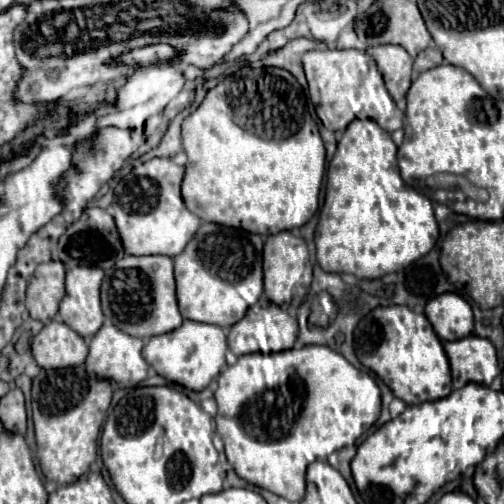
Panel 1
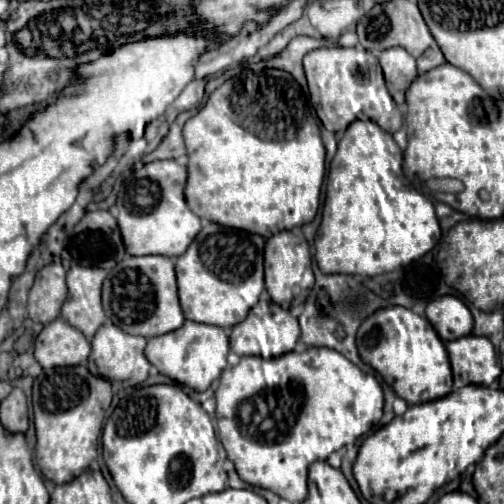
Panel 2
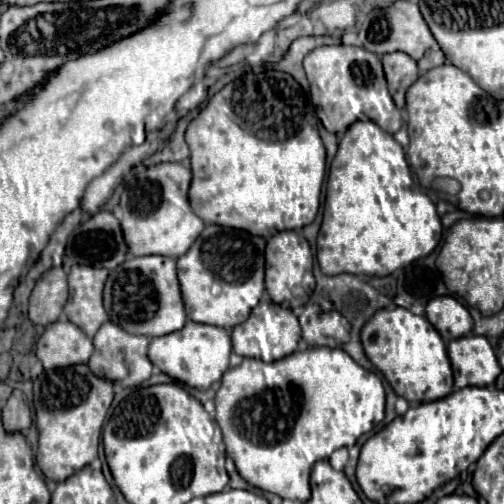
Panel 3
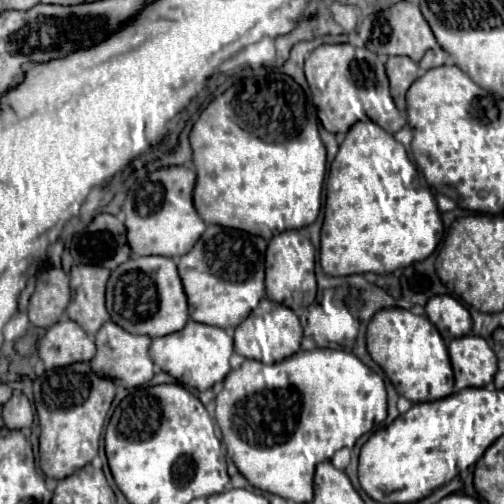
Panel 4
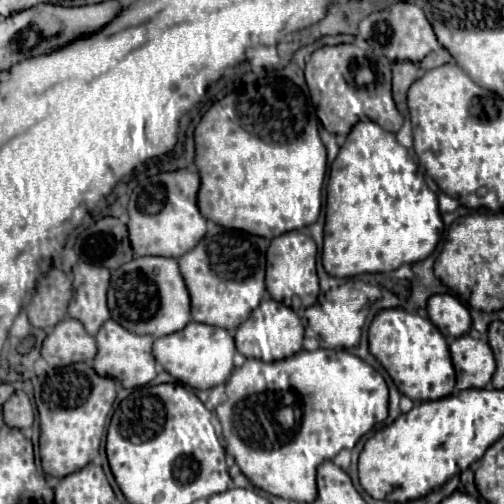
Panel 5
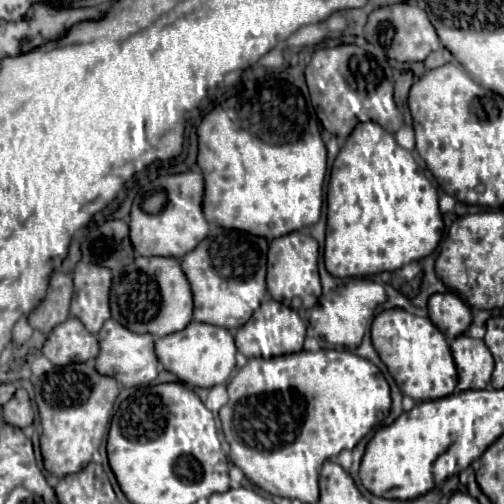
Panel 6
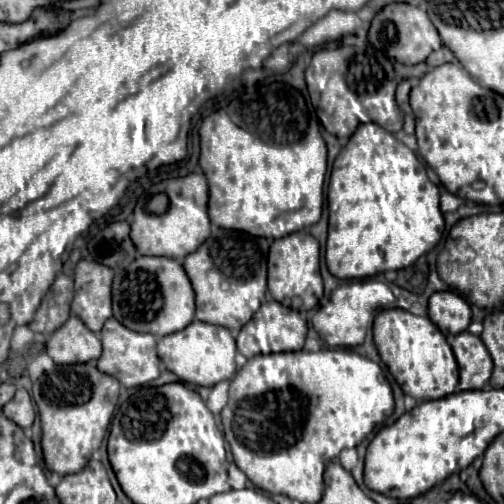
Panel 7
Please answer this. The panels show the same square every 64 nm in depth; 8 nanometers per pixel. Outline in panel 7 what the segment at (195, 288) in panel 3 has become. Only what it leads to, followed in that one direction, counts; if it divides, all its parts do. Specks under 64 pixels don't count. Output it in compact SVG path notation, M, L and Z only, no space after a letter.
M214 228L212 236L196 252L184 258L184 270L196 292L196 318L208 324L224 326L228 330L240 330L260 308L260 300L266 294L266 256L268 242L264 238L254 238L246 232Z

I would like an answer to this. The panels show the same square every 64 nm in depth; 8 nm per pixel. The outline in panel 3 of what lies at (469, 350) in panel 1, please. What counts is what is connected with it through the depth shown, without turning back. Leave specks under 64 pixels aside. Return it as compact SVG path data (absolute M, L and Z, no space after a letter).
M468 334L448 344L448 358L454 370L454 388L488 386L500 374L500 364L484 336Z

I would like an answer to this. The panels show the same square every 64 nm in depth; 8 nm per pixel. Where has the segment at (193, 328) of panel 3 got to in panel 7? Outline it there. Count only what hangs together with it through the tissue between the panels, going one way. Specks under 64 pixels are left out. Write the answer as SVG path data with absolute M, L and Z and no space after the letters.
M194 320L184 330L168 334L158 340L158 356L167 370L174 372L182 382L196 386L214 386L222 380L232 380L236 374L236 340L228 328Z

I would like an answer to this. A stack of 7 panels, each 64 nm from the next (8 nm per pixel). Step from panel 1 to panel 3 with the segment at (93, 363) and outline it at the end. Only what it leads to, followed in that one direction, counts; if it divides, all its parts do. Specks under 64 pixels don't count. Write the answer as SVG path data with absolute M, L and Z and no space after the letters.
M106 322L100 326L100 330L94 336L94 354L88 362L92 372L100 378L120 382L122 386L138 386L146 382L152 374L152 362L148 360L148 336L132 336L124 332L122 328L116 328L116 324Z

